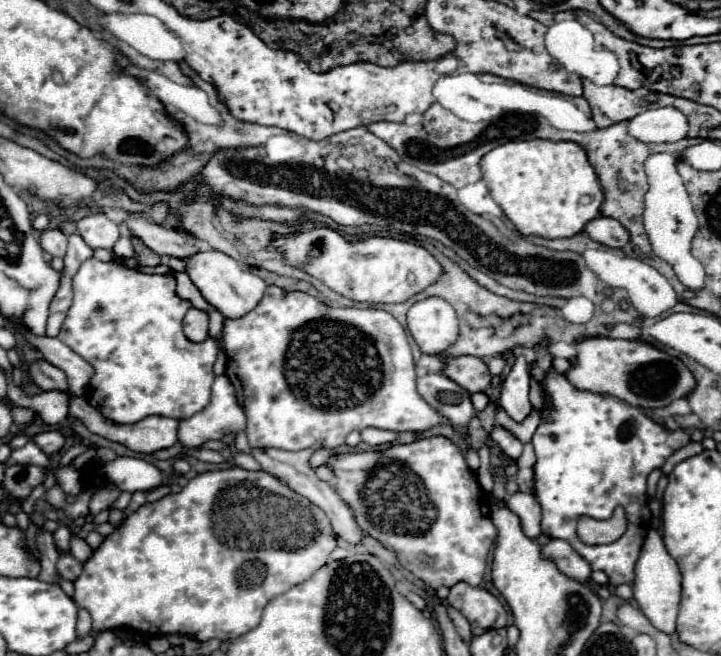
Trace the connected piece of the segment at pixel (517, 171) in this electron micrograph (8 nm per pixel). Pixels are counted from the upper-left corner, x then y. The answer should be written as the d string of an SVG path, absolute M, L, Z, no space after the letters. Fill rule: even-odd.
M506 142L484 154L480 168L494 202L524 236L570 238L600 216L604 194L586 152L576 142Z

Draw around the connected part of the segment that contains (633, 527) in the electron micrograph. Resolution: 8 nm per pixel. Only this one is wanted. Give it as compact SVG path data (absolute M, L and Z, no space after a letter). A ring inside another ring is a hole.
M550 368L542 378L542 396L548 398L548 404L542 406L540 424L532 436L532 446L536 454L534 496L542 506L542 534L550 538L566 540L590 564L592 570L602 570L612 586L630 584L634 580L634 564L638 560L646 532L650 528L650 524L644 520L642 514L646 500L646 476L652 470L660 468L672 452L686 446L690 442L690 432L682 428L666 430L664 426L650 420L640 408L620 402L610 394L594 394L588 390L578 390L568 382L566 374L558 374L554 368ZM550 434L554 434L556 440L550 440ZM616 506L622 506L626 510L628 530L616 542L610 544L600 544L600 546L584 544L576 534L578 518L590 516L596 520L606 520L612 516Z

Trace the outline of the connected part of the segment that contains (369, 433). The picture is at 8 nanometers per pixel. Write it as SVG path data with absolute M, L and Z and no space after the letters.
M366 428L362 432L362 442L366 442L368 446L382 446L382 444L392 444L398 438L396 432L390 430L378 430L378 428Z

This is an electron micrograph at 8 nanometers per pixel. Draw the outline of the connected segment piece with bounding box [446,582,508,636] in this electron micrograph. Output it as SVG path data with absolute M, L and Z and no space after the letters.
M458 582L456 586L450 588L446 600L468 618L468 622L474 628L472 630L474 636L480 636L490 628L504 628L508 624L508 622L496 622L498 618L502 618L504 606L488 590L468 586L466 582Z

